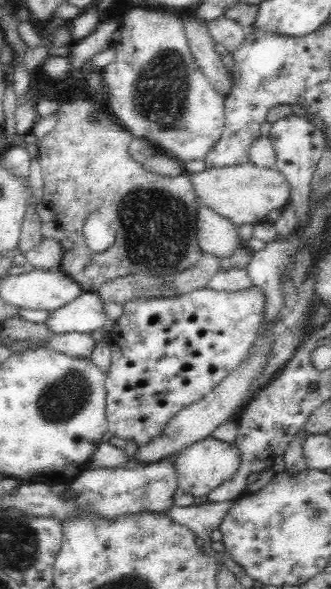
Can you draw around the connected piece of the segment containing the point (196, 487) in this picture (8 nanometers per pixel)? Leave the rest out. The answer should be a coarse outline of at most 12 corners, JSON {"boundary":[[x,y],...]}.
{"boundary":[[209,436],[177,454],[179,489],[203,497],[239,469],[237,444]]}

